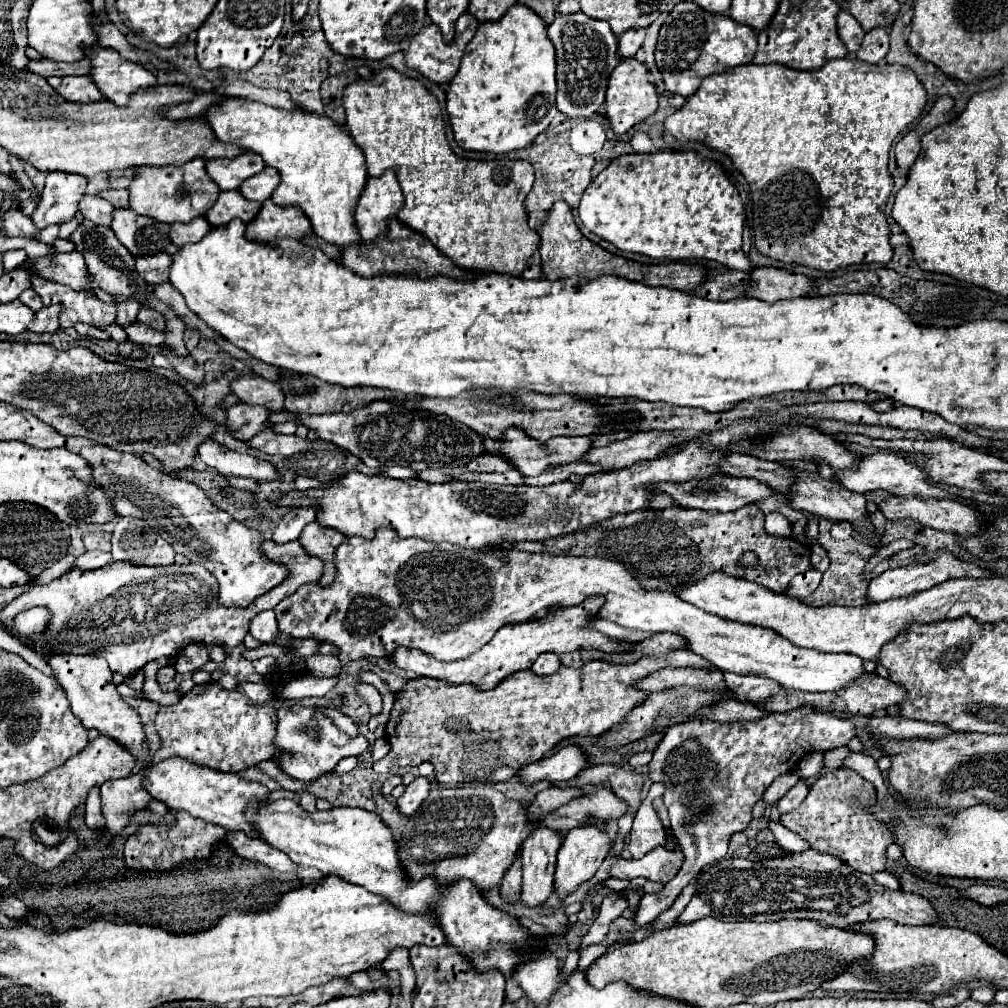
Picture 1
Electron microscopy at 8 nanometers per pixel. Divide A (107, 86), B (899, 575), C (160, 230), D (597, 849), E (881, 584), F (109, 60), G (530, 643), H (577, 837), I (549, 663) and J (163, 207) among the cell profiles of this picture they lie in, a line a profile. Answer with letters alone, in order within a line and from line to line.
A F
B E
C
D H
G
I
J

